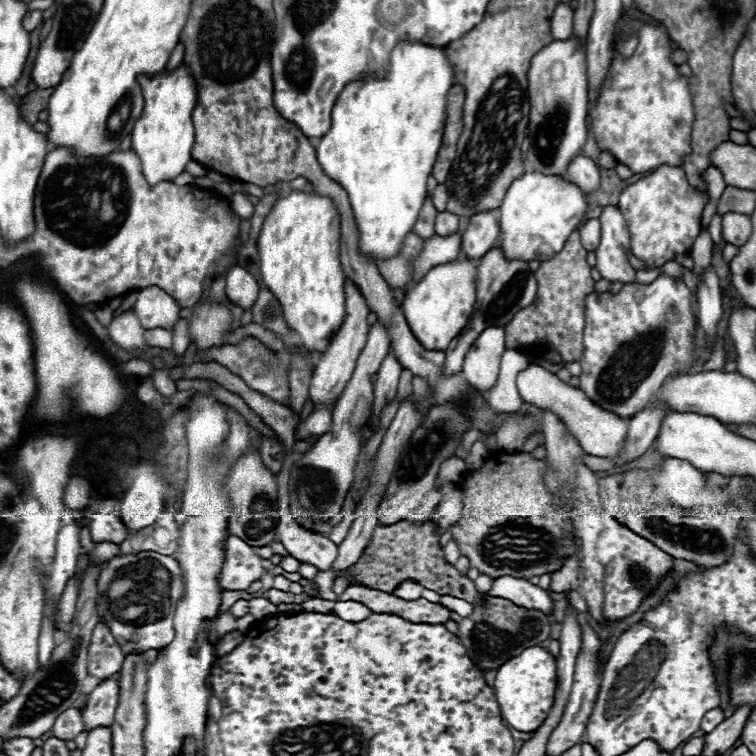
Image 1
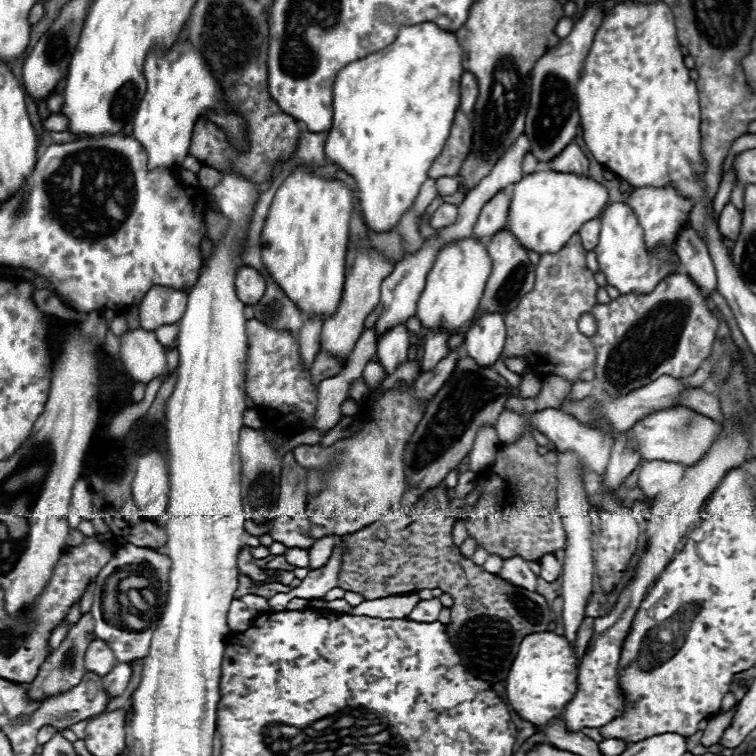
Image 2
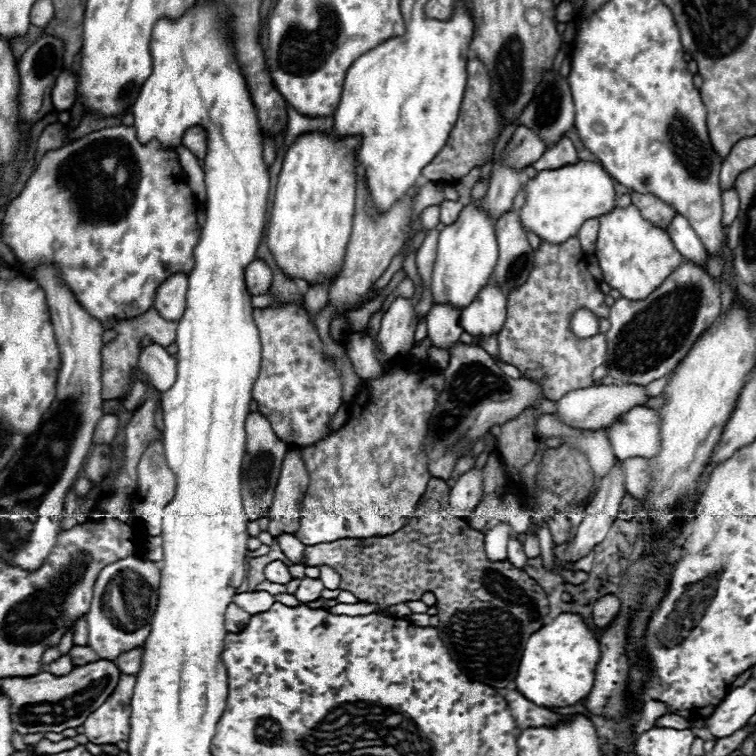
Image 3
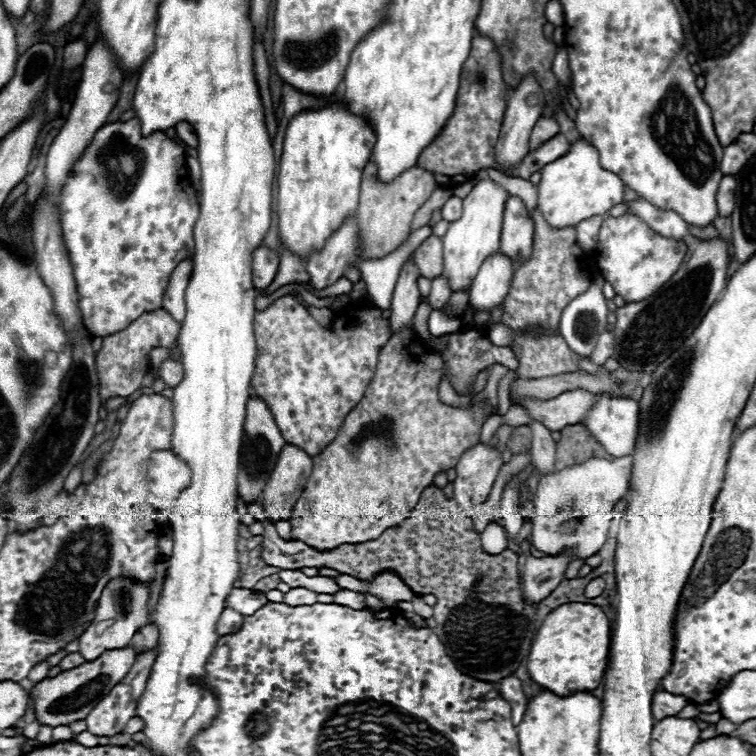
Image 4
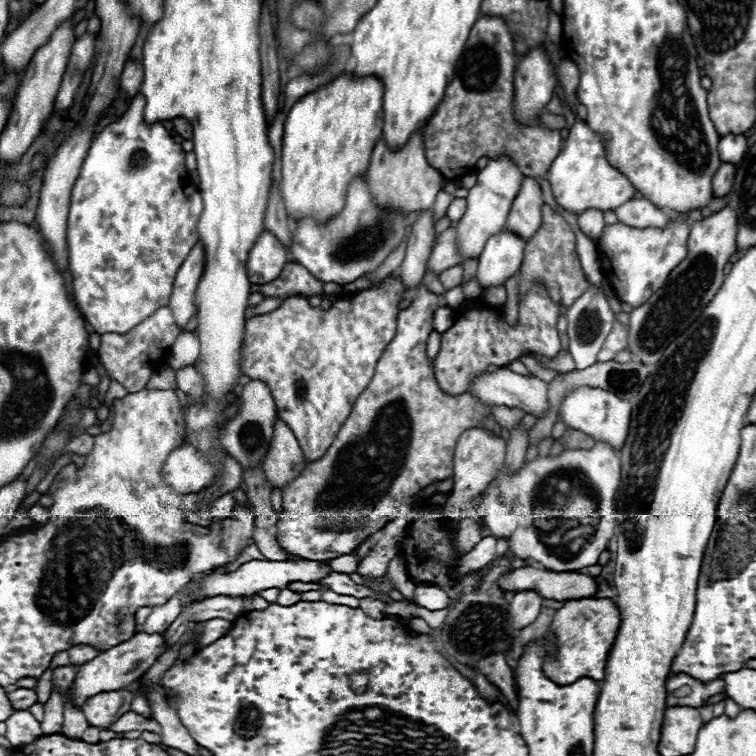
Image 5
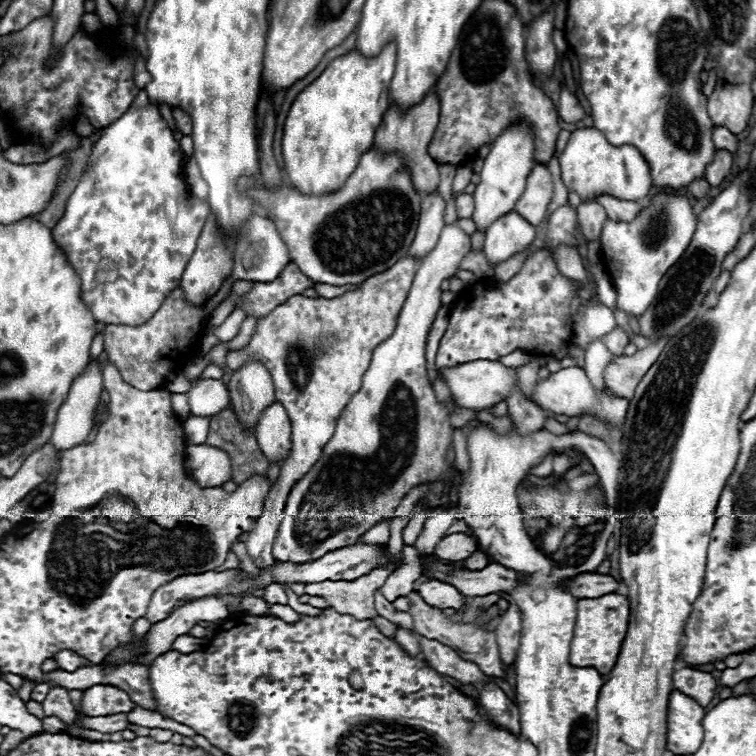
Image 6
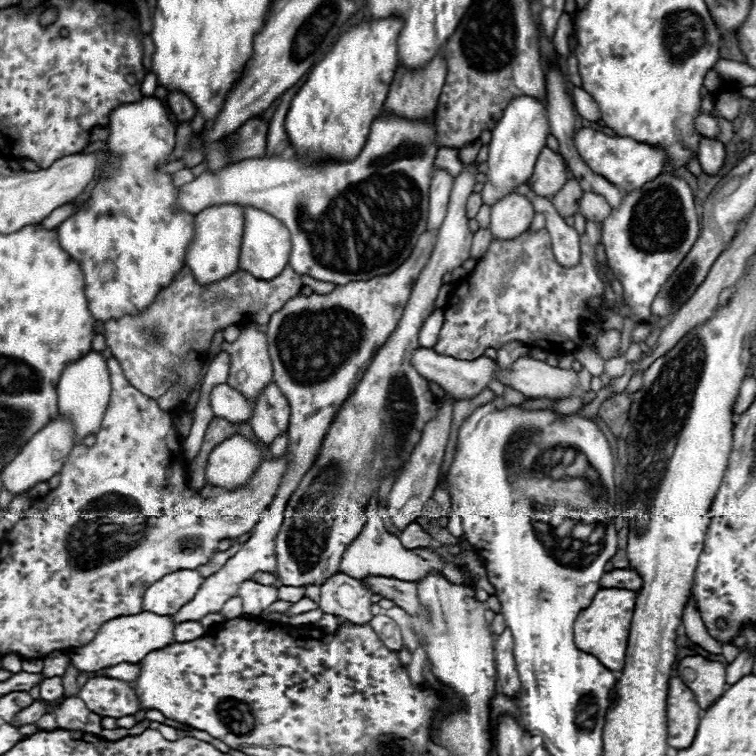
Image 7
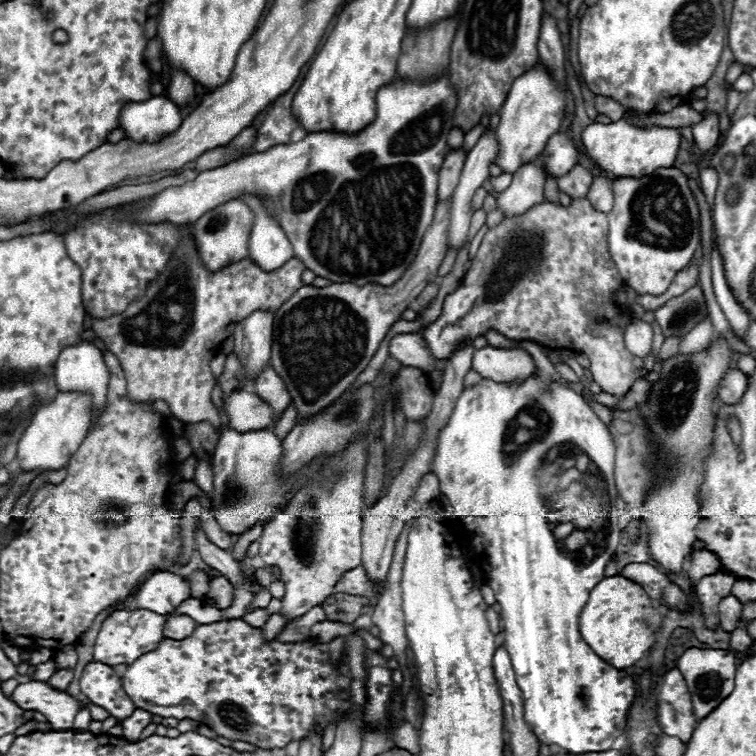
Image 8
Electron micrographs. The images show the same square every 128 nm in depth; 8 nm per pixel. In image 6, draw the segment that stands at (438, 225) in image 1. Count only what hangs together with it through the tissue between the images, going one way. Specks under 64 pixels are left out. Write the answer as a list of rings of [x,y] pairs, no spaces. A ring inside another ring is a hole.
[[[460,194],[456,200],[456,212],[458,212],[458,218],[470,218],[474,214],[474,196]]]

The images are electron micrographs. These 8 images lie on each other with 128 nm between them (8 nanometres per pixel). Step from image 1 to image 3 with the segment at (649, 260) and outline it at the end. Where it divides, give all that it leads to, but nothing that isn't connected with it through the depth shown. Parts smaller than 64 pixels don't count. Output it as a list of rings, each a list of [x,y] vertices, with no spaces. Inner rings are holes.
[[[632,192],[632,204],[640,210],[640,214],[646,220],[650,220],[658,228],[666,228],[670,224],[670,220],[676,216],[676,210],[674,208],[670,208],[668,204],[664,204],[662,200],[658,200],[652,194]]]

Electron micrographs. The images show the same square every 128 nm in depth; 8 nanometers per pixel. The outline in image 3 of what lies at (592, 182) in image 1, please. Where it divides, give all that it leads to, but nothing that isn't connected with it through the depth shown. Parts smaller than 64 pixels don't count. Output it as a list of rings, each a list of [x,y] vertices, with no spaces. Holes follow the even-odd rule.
[[[562,136],[554,146],[550,146],[534,164],[530,164],[532,168],[536,168],[538,172],[540,170],[552,170],[552,168],[560,168],[564,164],[574,164],[578,160],[578,154],[576,154],[576,148],[574,144]]]

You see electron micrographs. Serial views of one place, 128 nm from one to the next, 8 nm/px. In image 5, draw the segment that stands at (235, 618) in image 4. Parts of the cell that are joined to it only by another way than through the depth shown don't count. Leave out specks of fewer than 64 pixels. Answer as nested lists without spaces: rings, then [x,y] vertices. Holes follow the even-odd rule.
[[[212,618],[204,624],[204,630],[200,634],[200,644],[202,646],[208,646],[212,644],[214,640],[218,640],[220,636],[224,636],[224,632],[228,632],[228,628],[232,626],[232,622],[228,620],[222,620],[222,618]]]

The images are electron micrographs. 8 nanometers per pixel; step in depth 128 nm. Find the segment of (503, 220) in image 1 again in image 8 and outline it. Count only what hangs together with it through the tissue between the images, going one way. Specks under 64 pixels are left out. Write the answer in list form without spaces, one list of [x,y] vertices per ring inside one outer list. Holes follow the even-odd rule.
[[[626,120],[600,124],[594,122],[584,128],[582,132],[582,146],[590,158],[598,162],[612,176],[646,176],[656,168],[670,168],[680,150],[680,132],[676,128],[652,126],[652,128],[638,128],[628,124]]]

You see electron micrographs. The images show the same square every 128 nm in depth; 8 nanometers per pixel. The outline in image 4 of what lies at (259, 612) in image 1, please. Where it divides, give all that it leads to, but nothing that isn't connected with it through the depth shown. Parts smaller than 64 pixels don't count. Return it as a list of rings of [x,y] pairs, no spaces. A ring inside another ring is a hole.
[[[232,588],[226,598],[226,606],[234,608],[242,616],[252,616],[256,610],[260,610],[266,604],[264,592],[246,590],[246,588]]]

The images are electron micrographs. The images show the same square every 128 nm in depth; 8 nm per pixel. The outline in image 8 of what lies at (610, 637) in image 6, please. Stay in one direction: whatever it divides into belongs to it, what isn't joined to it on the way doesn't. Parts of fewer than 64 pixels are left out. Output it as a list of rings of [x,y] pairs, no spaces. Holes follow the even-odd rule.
[[[616,574],[604,578],[590,592],[590,600],[580,614],[580,634],[598,656],[604,656],[614,668],[624,670],[642,660],[654,646],[656,634],[662,628],[662,618],[662,612],[652,604],[640,584]]]

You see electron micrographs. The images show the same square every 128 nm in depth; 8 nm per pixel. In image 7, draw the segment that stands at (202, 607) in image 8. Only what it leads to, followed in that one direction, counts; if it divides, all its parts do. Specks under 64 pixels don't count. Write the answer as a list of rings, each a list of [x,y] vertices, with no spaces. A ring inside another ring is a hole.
[[[230,598],[224,606],[222,606],[222,610],[220,610],[220,616],[224,618],[224,620],[230,620],[230,618],[236,618],[236,616],[240,616],[240,608],[242,608],[242,602],[240,602],[240,598]],[[142,610],[138,614],[118,616],[112,622],[102,624],[102,628],[96,632],[94,640],[90,644],[70,652],[70,658],[74,660],[78,670],[96,672],[96,670],[108,668],[108,664],[110,666],[116,666],[116,664],[122,664],[122,662],[136,664],[148,652],[160,650],[160,648],[164,648],[164,646],[168,646],[172,642],[174,642],[174,618],[172,616],[158,616],[154,612]]]

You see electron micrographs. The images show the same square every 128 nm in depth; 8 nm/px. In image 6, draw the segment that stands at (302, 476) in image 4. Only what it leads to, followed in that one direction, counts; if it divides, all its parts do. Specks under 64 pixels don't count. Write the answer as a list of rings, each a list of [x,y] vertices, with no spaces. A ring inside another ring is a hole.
[[[274,400],[260,416],[258,424],[256,424],[256,438],[260,444],[260,450],[264,452],[264,456],[268,456],[270,462],[276,460],[284,460],[290,452],[290,438],[292,438],[292,430],[290,430],[290,420],[288,420],[288,412],[286,408]]]

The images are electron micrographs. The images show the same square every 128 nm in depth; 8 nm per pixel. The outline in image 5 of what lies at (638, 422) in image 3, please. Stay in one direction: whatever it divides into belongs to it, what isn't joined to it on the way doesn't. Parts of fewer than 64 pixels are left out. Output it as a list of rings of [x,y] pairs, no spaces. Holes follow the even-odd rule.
[[[582,386],[572,392],[568,392],[560,404],[560,420],[570,428],[580,428],[582,432],[588,432],[596,442],[604,440],[612,448],[620,450],[624,446],[624,440],[628,436],[628,424],[630,424],[630,412],[632,406],[628,400],[620,400],[612,392]]]

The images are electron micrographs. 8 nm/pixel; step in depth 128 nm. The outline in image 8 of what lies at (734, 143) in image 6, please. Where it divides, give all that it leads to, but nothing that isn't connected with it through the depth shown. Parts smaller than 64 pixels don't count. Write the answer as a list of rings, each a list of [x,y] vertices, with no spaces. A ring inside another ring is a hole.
[[[680,104],[676,106],[672,112],[668,114],[656,114],[656,116],[648,116],[644,120],[638,120],[636,124],[660,124],[660,126],[670,126],[670,128],[680,128],[680,126],[688,126],[688,124],[696,124],[700,122],[702,114],[692,110],[688,104]]]

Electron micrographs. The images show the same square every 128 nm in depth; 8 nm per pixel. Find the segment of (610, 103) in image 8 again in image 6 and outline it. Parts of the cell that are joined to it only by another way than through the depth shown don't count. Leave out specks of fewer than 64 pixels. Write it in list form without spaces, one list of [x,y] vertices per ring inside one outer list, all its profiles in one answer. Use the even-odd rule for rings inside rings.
[[[562,88],[562,92],[560,92],[560,104],[558,104],[558,114],[566,122],[578,122],[578,120],[582,120],[586,116],[586,110],[580,104],[580,100],[568,88]]]

